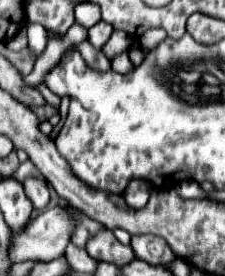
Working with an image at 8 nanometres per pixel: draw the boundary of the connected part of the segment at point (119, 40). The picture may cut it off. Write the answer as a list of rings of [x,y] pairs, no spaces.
[[[114,31],[112,37],[104,43],[102,53],[110,59],[112,55],[118,55],[118,51],[126,51],[126,49],[130,47],[130,43],[132,43],[132,39],[128,37],[128,33],[124,33],[124,31]]]

